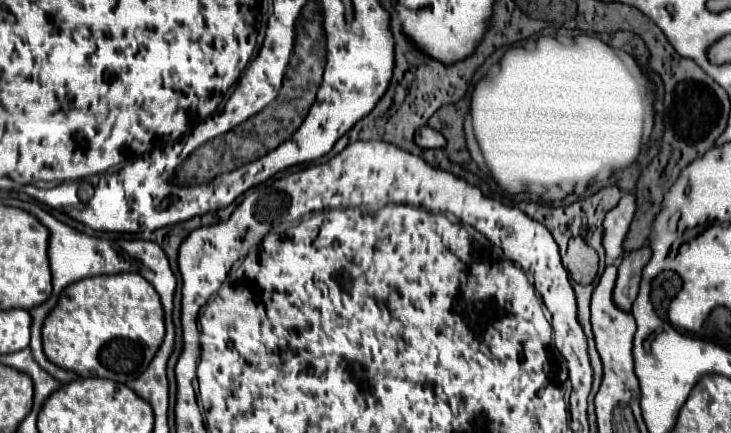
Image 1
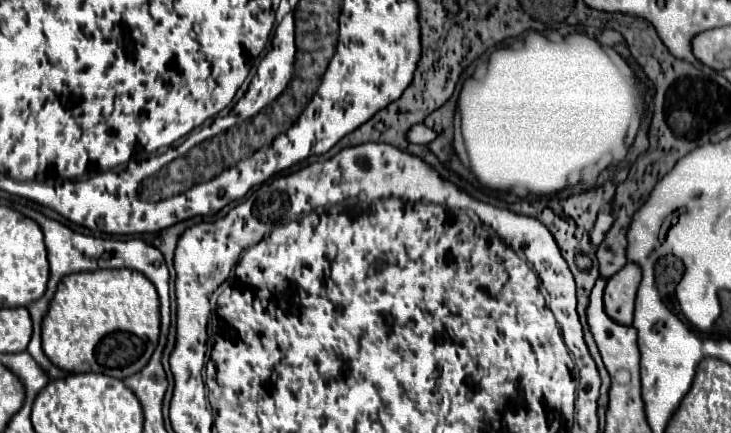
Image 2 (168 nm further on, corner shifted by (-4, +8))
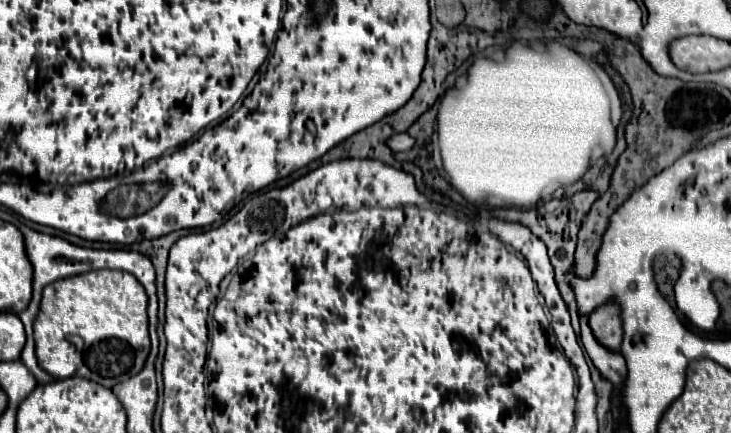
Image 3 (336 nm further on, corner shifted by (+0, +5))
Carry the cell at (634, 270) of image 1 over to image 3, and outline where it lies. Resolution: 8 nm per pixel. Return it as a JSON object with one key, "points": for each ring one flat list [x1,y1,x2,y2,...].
{"points":[[607,303,607,305,599,307,597,311,593,311,589,315,589,325,591,325,591,331,595,333,595,339,603,347,607,347,611,351,619,351,623,327,621,327,619,309,615,307,615,303]]}

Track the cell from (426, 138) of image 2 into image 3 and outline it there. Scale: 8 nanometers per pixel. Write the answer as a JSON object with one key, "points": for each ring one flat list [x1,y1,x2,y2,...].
{"points":[[399,133,399,135,391,135,389,139,387,139,387,145,389,145,389,149,391,151,407,151,407,149,411,149,413,147,413,143,415,143,415,139,413,137,409,137,407,133]]}

